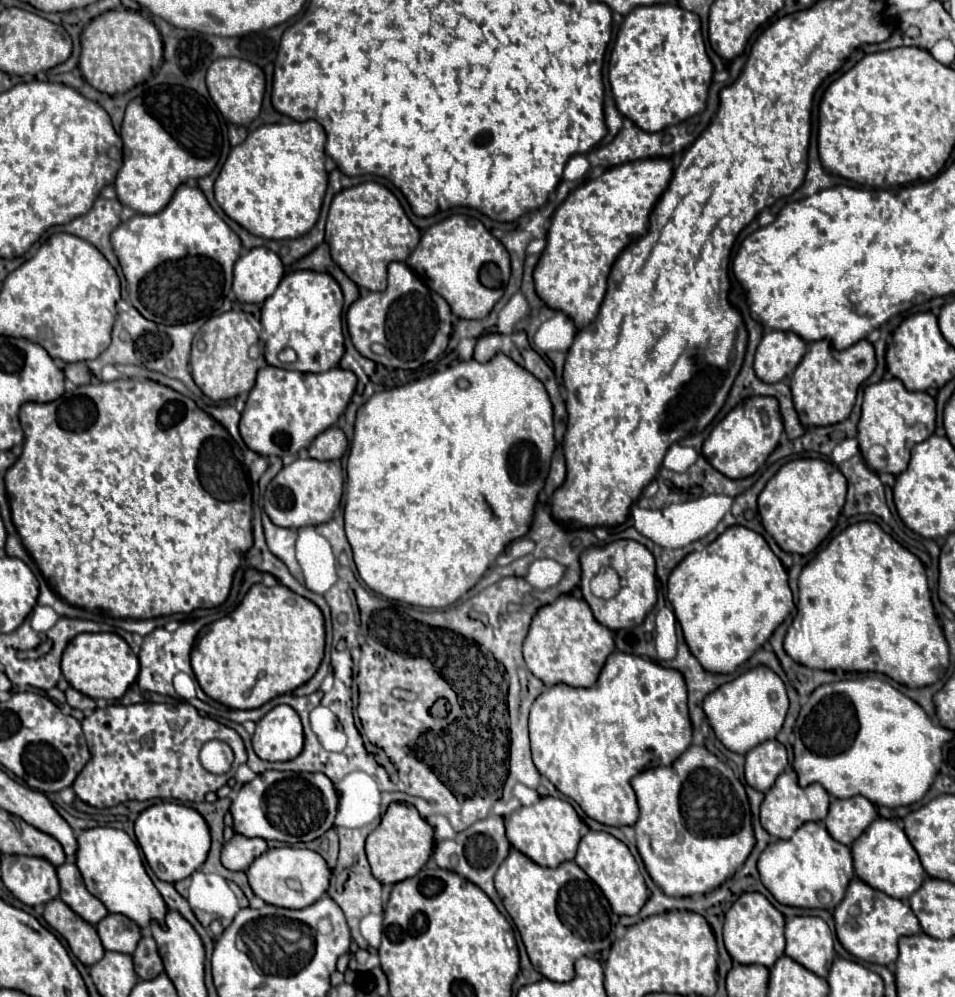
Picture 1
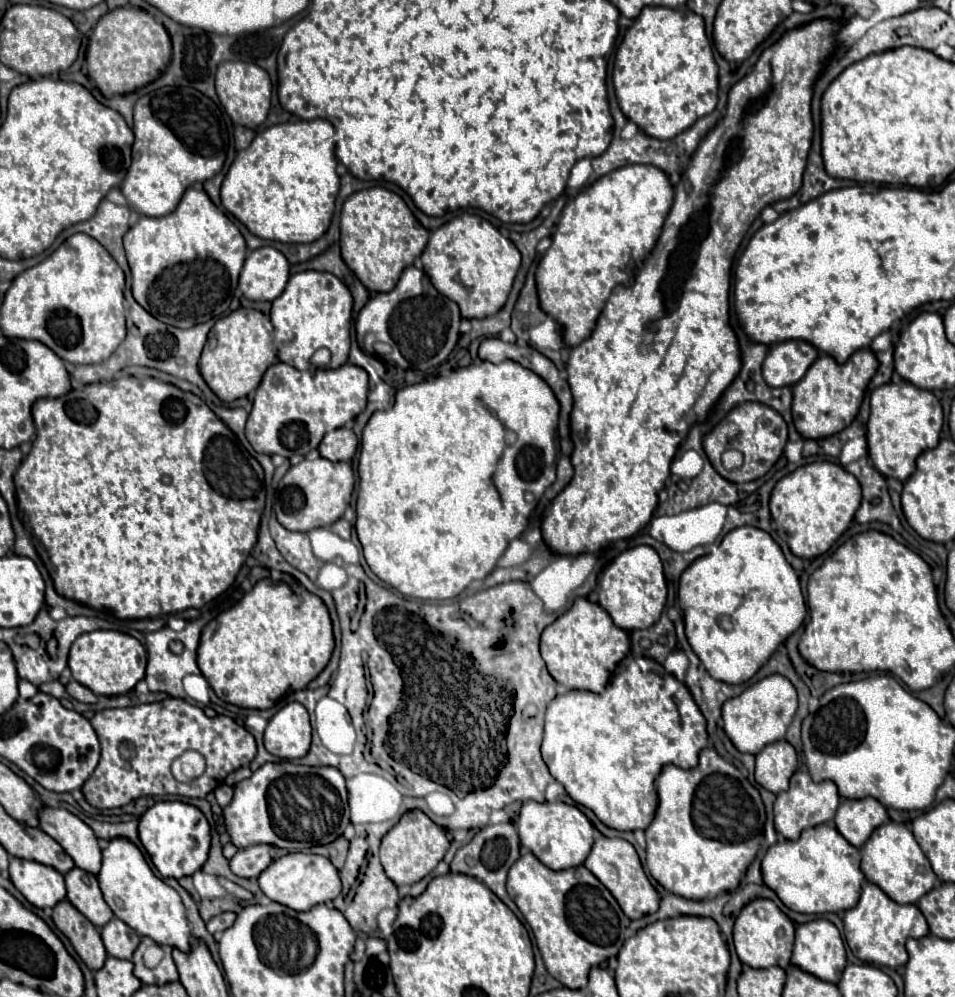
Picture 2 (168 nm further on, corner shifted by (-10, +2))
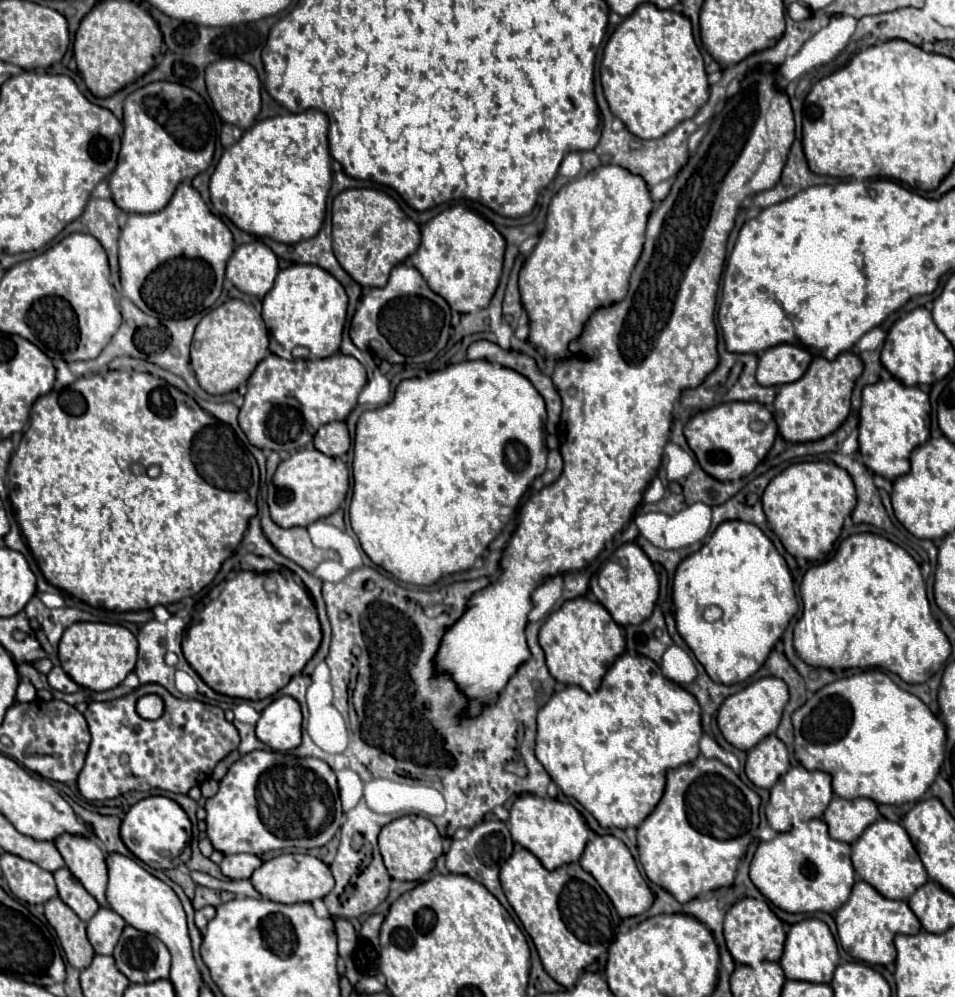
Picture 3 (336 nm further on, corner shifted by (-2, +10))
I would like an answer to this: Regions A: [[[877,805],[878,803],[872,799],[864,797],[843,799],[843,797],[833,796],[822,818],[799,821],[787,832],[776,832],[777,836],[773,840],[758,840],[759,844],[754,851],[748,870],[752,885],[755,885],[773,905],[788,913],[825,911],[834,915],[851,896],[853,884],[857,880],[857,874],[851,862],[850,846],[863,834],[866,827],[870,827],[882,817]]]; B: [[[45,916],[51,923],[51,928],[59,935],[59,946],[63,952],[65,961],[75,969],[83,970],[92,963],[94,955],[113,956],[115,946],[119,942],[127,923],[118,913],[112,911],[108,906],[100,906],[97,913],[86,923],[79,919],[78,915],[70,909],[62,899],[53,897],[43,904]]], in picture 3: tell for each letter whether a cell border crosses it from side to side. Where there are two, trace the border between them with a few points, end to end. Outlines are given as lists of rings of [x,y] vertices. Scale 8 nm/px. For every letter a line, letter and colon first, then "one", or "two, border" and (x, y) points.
A: two, border (823, 818), (828, 833), (833, 838), (842, 840), (850, 845)
B: two, border (86, 924), (86, 936), (96, 953)

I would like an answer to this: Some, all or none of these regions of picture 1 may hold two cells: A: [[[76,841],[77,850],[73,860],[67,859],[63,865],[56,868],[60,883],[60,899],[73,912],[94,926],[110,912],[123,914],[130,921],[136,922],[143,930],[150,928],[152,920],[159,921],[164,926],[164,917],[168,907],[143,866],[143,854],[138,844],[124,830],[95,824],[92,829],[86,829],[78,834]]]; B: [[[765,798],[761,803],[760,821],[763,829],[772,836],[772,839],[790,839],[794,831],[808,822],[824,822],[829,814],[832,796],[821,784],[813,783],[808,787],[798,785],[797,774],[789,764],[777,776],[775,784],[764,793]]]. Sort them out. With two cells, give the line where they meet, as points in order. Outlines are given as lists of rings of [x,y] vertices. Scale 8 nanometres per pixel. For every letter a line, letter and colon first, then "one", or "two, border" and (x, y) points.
A: two, border (73, 860), (80, 872), (85, 887), (110, 911)
B: one

